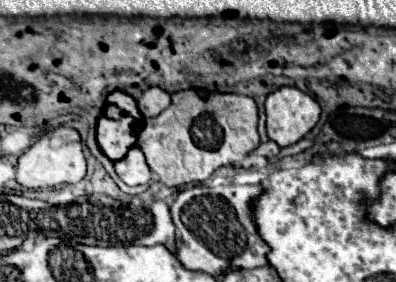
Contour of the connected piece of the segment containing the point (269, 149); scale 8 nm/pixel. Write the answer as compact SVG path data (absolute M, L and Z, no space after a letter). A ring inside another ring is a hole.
M266 142L266 144L260 144L256 150L254 150L254 154L260 154L260 156L266 156L268 160L272 160L272 158L276 158L278 156L278 152L280 152L280 146L276 144L276 142Z

